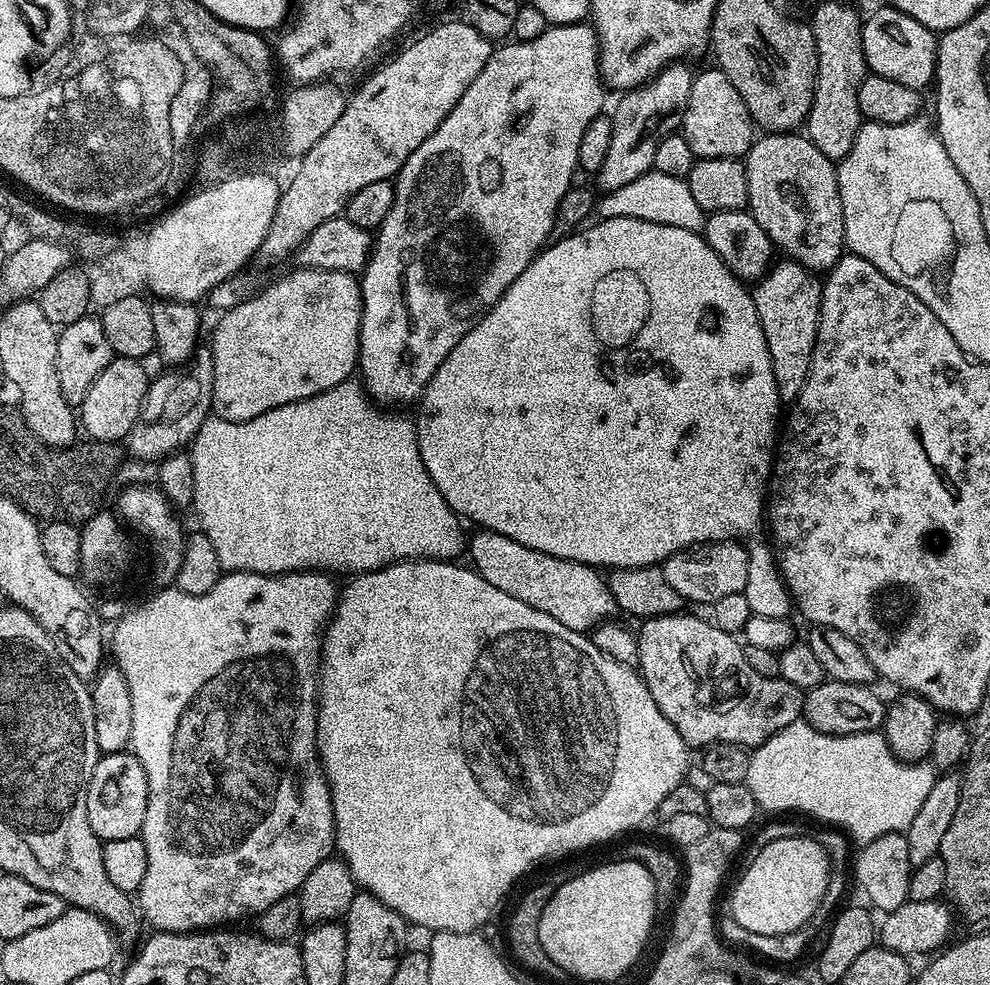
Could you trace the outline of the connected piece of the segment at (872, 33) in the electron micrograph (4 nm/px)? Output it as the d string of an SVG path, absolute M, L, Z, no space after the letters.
M885 6L870 13L868 18L866 16L861 30L861 42L869 73L876 73L882 78L890 78L891 81L917 90L924 90L927 84L929 87L933 83L938 36L931 28L922 26L922 22L894 7Z

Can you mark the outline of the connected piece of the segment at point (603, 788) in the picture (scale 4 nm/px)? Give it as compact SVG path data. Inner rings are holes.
M417 558L417 559L414 559L414 560L398 560L398 561L396 561L396 563L395 563L395 564L387 564L387 565L386 565L386 567L384 567L384 568L379 568L379 569L378 569L378 570L374 570L374 571L373 571L373 572L365 572L365 573L363 573L363 574L356 574L356 575L353 575L353 576L352 576L352 577L351 577L351 579L349 579L349 580L352 580L352 581L350 581L350 582L349 582L349 584L348 584L348 585L346 585L346 586L345 586L345 588L344 588L344 585L343 585L343 587L341 587L341 588L340 588L340 589L339 589L339 592L338 592L338 599L337 599L337 601L336 601L336 610L335 610L335 612L333 612L333 613L332 613L332 615L331 615L331 617L330 617L330 619L329 619L329 621L328 621L328 623L327 623L327 625L326 625L326 627L325 627L325 628L324 628L324 629L323 629L323 632L322 632L322 647L321 647L321 649L320 649L320 659L321 659L321 661L320 661L320 666L319 666L319 669L318 669L318 703L317 703L317 706L316 706L316 748L317 748L317 750L318 750L318 751L319 751L319 752L320 752L320 767L321 767L321 768L323 768L323 769L324 769L324 777L325 777L325 778L327 778L327 779L328 779L328 789L329 789L329 790L331 790L331 791L332 791L332 821L333 821L333 822L334 822L334 826L335 826L335 827L336 827L336 842L335 842L335 845L334 845L334 848L335 848L335 851L336 851L336 852L337 852L337 853L338 853L338 856L339 856L339 859L341 859L341 860L343 860L343 861L344 861L344 863L345 863L345 864L347 864L347 865L348 865L348 869L349 869L349 870L350 870L350 874L351 874L351 875L352 875L352 877L354 877L354 878L355 878L355 879L356 879L356 882L357 882L357 885L359 885L359 887L360 887L360 888L361 888L361 889L363 889L363 891L365 891L365 892L368 892L368 893L369 893L369 894L371 894L371 896L373 896L373 897L374 897L374 898L378 898L378 899L379 899L379 900L381 900L381 901L382 901L382 902L383 902L383 903L384 903L384 904L385 904L385 905L386 905L386 906L390 906L390 907L391 907L391 908L392 908L392 909L394 909L394 910L395 910L395 912L396 912L396 913L397 913L397 914L398 914L398 915L399 915L399 916L400 916L400 917L401 917L401 918L403 918L403 920L406 920L406 921L408 921L408 923L409 923L409 925L412 925L412 926L415 926L415 927L416 927L416 924L417 924L417 926L418 926L418 927L420 927L420 928L432 928L432 929L431 929L431 931L432 931L432 932L433 932L433 933L438 933L438 932L476 932L476 931L477 931L477 930L480 930L480 927L482 927L482 926L483 926L483 924L484 924L484 923L486 923L486 922L487 922L487 920L488 920L488 919L490 919L490 918L491 918L491 916L492 916L492 911L494 911L494 910L495 910L495 908L496 908L496 907L498 907L498 906L499 906L499 904L500 904L500 899L502 899L502 898L503 898L503 896L504 896L504 895L506 895L506 894L507 894L507 892L508 892L508 891L510 891L510 890L511 890L511 888L512 888L512 883L514 883L514 882L515 882L515 880L516 880L516 879L518 879L518 878L519 878L519 876L520 876L520 875L522 875L522 874L523 874L523 872L524 872L524 871L526 871L526 870L527 870L527 868L528 868L528 867L530 867L530 866L531 866L531 864L532 864L532 863L534 863L534 862L535 862L535 860L544 860L544 859L546 859L546 858L547 858L547 856L552 856L552 855L554 855L554 854L555 854L555 852L576 852L576 851L578 851L578 850L579 850L579 848L588 848L588 847L590 847L590 846L591 846L591 844L600 844L600 843L602 843L602 842L603 842L603 840L612 840L612 839L614 839L614 838L615 838L615 836L616 836L616 835L618 835L618 834L619 834L619 832L628 832L628 831L630 831L630 830L631 830L631 828L636 828L636 827L638 827L638 826L639 826L639 824L640 824L640 823L642 823L642 822L643 822L643 820L644 820L644 819L646 819L646 818L647 818L647 816L648 816L648 815L650 815L650 814L651 814L651 812L653 812L653 813L655 813L655 812L656 812L656 811L657 811L657 809L659 809L659 807L660 807L660 803L661 803L661 802L662 802L662 798L666 798L666 794L670 794L670 790L674 790L674 789L675 789L675 788L676 788L676 787L677 787L677 786L679 786L679 784L683 784L683 783L685 783L685 776L686 776L686 774L687 774L687 772L688 772L688 767L689 767L689 765L690 765L690 759L688 759L688 755L690 755L690 749L689 749L689 747L688 747L688 745L687 745L687 744L685 744L685 742L684 742L684 740L683 740L683 738L682 738L682 737L680 737L680 735L679 735L679 734L678 734L678 730L674 730L674 726L673 726L673 725L672 725L672 724L671 724L671 722L669 722L669 721L668 721L668 719L666 719L666 717L665 717L665 716L664 716L664 715L663 715L663 714L662 714L662 710L658 710L658 706L657 706L657 705L656 705L656 703L655 703L655 702L654 702L654 698L653 698L653 697L652 697L652 695L651 695L651 694L650 694L650 690L649 690L649 689L648 689L648 687L647 687L647 686L646 686L646 685L645 685L645 684L644 684L644 677L643 677L643 676L641 676L641 675L640 675L640 673L639 673L639 671L637 671L637 669L636 669L636 668L635 668L635 667L632 667L632 666L629 666L629 665L627 665L627 664L623 664L623 663L622 663L622 662L614 662L614 658L610 658L610 657L609 657L609 656L607 656L607 655L606 655L606 654L602 654L602 650L598 650L598 646L594 646L594 642L593 642L593 641L592 641L592 639L591 639L591 638L589 638L589 637L588 637L588 636L587 636L587 635L585 635L585 633L582 633L582 632L575 632L575 631L574 631L574 630L570 630L570 629L569 629L569 628L567 628L567 627L566 627L566 626L562 626L562 622L558 622L558 621L557 621L557 620L555 620L555 619L554 619L554 618L550 618L550 614L546 614L546 613L545 613L545 612L543 612L543 611L542 611L542 610L534 610L534 609L533 609L533 608L531 608L531 607L530 607L530 606L526 606L526 602L522 602L522 601L521 601L521 600L519 600L519 599L518 599L518 598L514 598L514 597L513 597L513 596L511 596L511 595L510 595L510 594L502 594L502 590L498 590L498 586L490 586L490 582L486 582L486 578L482 578L482 577L481 577L481 576L480 576L480 574L479 574L479 572L477 572L477 571L475 571L475 570L473 570L473 569L472 569L472 568L471 568L471 567L468 567L468 566L465 566L465 568L463 568L463 566L462 566L462 565L460 565L460 562L449 562L449 561L446 561L446 560L434 560L434 559L431 559L431 558Z

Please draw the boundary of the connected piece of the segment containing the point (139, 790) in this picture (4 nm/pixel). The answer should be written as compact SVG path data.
M131 751L109 752L101 755L100 761L94 766L94 774L90 774L90 786L86 790L86 818L90 818L90 830L94 830L94 834L103 842L105 840L113 840L114 838L130 838L131 836L140 836L140 827L144 824L146 818L146 806L148 805L148 779L146 778L146 770L142 766L142 762Z

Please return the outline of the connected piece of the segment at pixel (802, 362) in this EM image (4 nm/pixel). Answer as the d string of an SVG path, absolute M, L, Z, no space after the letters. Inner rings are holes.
M780 258L755 281L751 293L762 334L766 334L766 346L770 350L774 382L780 399L795 401L808 377L810 358L816 345L822 302L821 277L812 269L802 267L797 260Z

